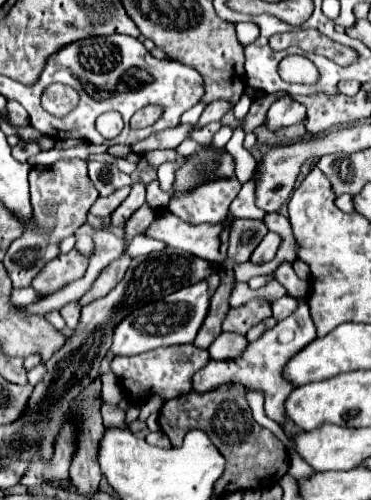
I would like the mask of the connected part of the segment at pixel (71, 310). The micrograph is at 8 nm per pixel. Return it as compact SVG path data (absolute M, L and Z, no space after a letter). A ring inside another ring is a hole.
M71 301L71 303L67 303L67 305L61 309L61 317L65 319L69 331L75 329L75 325L77 325L77 321L79 321L79 313L81 313L81 305L79 305L77 301Z

